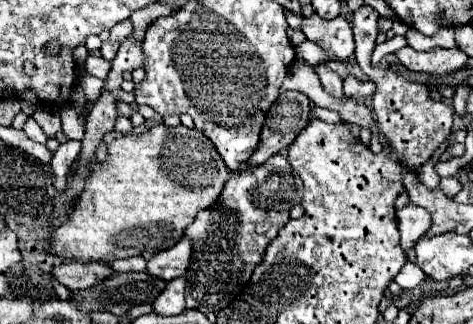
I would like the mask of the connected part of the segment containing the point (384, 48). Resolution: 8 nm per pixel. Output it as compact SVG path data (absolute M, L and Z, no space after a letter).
M396 35L390 40L376 45L371 57L373 67L378 66L377 64L380 62L381 58L384 57L384 55L395 53L395 51L398 51L405 46L407 46L405 36L400 35Z

